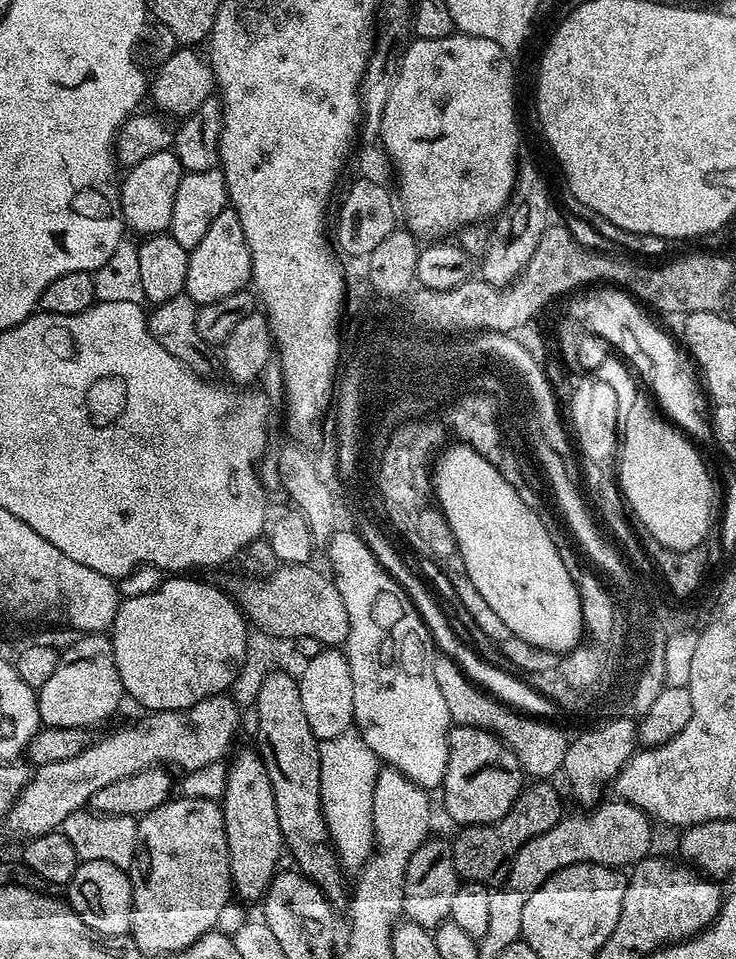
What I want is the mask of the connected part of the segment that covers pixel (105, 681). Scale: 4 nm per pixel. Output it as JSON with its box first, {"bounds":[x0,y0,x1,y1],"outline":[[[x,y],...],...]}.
{"bounds":[38,634,126,728],"outline":[[[84,634],[68,649],[59,653],[54,674],[47,678],[45,684],[38,690],[40,701],[40,723],[49,728],[86,728],[92,724],[100,724],[108,720],[120,708],[120,699],[125,699],[126,693],[122,686],[122,678],[118,674],[118,666],[114,662],[112,641],[104,634]]]}

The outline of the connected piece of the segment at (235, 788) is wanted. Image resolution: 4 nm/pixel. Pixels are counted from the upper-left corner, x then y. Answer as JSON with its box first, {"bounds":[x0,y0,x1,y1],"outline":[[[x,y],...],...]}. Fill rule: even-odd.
{"bounds":[222,751,286,901],"outline":[[[251,751],[240,752],[232,761],[227,761],[228,781],[222,797],[232,882],[235,895],[241,896],[241,901],[259,901],[263,897],[268,883],[281,867],[280,851],[283,853],[286,848],[284,835],[278,826],[278,806],[274,806],[270,774],[259,751]]]}

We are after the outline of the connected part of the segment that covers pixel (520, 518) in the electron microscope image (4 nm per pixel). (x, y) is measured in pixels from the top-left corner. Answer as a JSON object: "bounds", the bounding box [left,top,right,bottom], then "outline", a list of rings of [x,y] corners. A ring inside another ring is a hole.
{"bounds":[434,442,586,654],"outline":[[[456,442],[445,447],[443,454],[444,461],[440,460],[434,468],[434,496],[440,499],[438,508],[453,531],[462,568],[468,571],[467,583],[482,594],[513,637],[557,654],[572,652],[581,643],[580,635],[582,638],[586,632],[580,608],[581,589],[566,570],[548,530],[541,526],[541,513],[522,502],[518,491],[500,473],[497,465],[480,456],[471,445]]]}

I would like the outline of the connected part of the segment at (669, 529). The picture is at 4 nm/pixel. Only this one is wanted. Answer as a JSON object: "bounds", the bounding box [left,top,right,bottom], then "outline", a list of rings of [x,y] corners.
{"bounds":[618,398,712,552],"outline":[[[638,398],[634,406],[630,406],[630,414],[622,417],[622,439],[619,441],[618,451],[618,485],[626,501],[627,507],[636,511],[636,516],[641,520],[642,528],[654,537],[660,548],[672,548],[675,552],[685,552],[691,548],[699,548],[705,542],[708,536],[708,527],[712,524],[712,480],[708,477],[708,468],[704,465],[704,460],[700,457],[700,452],[695,443],[689,437],[685,436],[675,424],[669,422],[651,403],[644,401],[644,398]]]}

